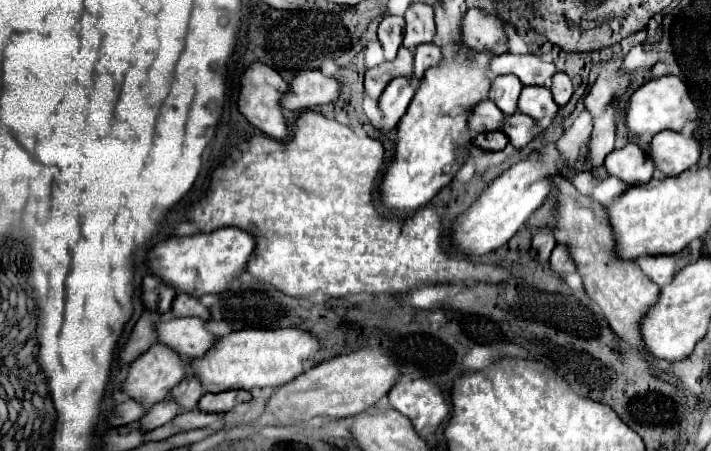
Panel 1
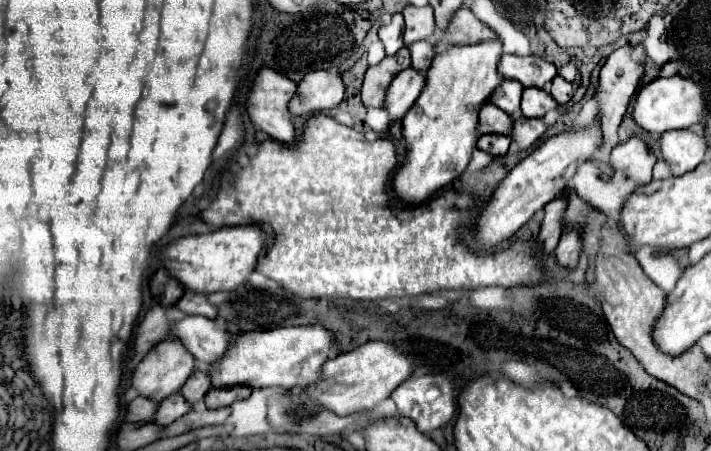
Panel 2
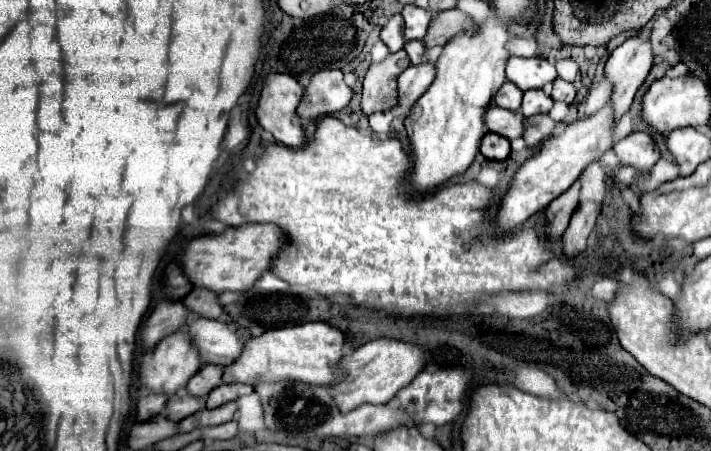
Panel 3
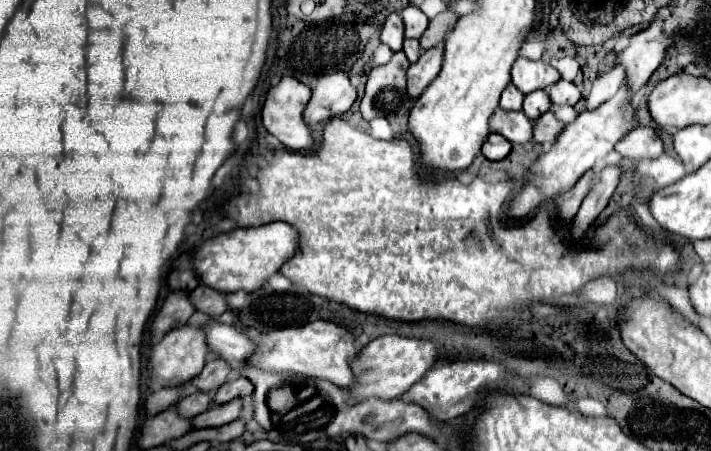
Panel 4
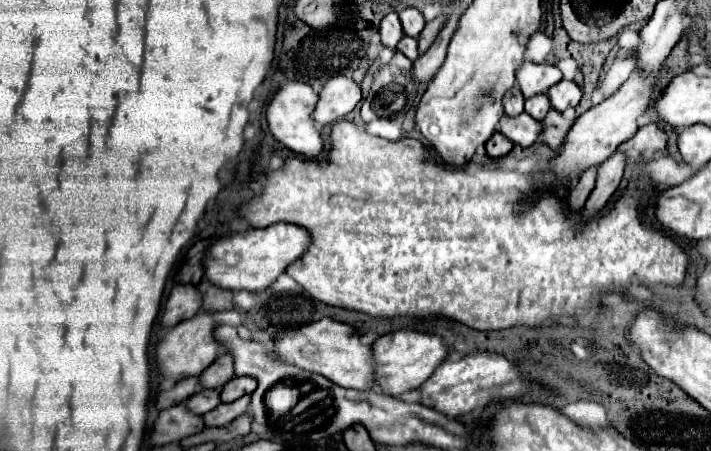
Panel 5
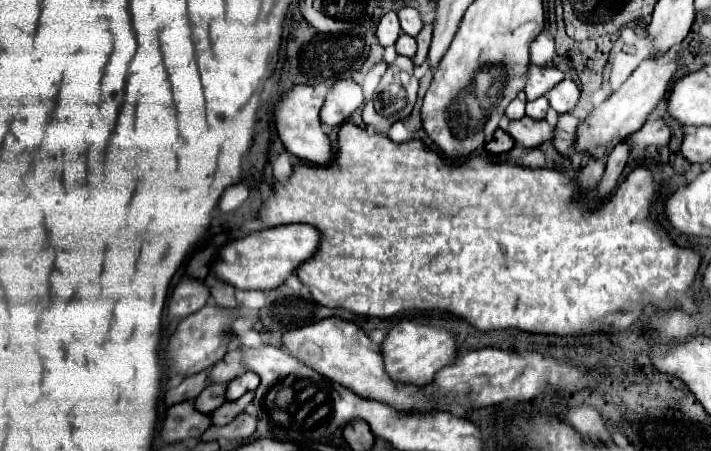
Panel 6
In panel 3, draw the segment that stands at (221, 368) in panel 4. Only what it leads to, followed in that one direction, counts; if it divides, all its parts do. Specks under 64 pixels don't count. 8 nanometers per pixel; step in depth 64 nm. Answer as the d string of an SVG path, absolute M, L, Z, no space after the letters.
M204 364L200 368L200 372L196 376L192 376L192 380L186 384L186 388L188 388L188 392L192 396L206 398L216 386L222 384L222 374L224 374L224 366L220 366L220 364Z

